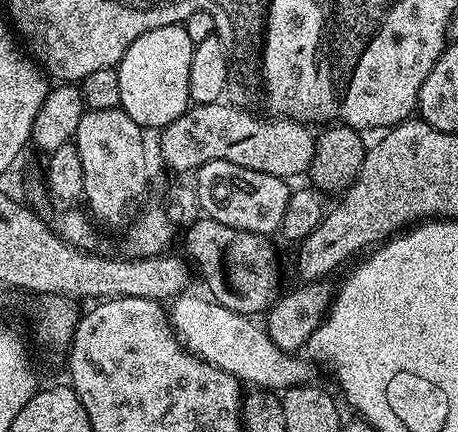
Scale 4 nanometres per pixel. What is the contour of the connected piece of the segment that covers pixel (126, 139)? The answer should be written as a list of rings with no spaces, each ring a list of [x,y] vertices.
[[[120,107],[84,111],[81,122],[77,122],[73,143],[77,154],[81,154],[81,170],[85,174],[83,200],[98,223],[100,220],[111,228],[126,229],[138,212],[139,199],[147,192],[147,152],[143,149],[143,136],[144,129]]]

